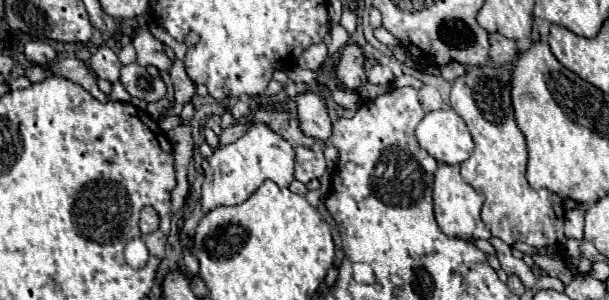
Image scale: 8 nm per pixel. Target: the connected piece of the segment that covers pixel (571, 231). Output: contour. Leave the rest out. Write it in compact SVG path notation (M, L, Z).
M578 203L574 209L570 209L570 211L566 213L566 223L564 223L564 233L566 233L566 237L582 239L586 209L588 209L586 203Z

